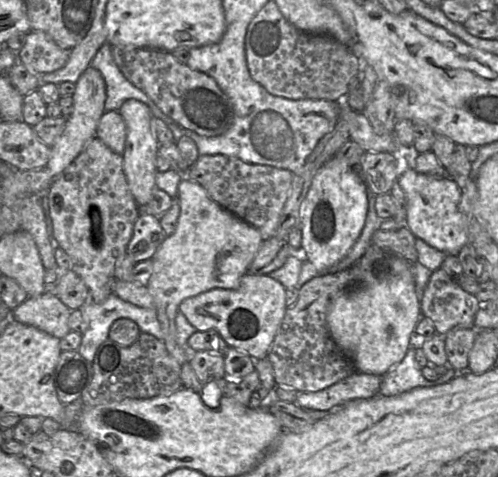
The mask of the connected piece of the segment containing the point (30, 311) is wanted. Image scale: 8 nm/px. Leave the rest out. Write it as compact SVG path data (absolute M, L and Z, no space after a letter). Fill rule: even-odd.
M42 294L28 297L13 310L11 320L34 326L61 339L70 332L70 314L71 310L58 296Z

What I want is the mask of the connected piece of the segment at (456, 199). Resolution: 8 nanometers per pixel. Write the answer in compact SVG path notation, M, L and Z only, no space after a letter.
M405 157L409 169L401 173L397 181L407 198L407 228L416 238L446 255L458 256L468 243L467 221L460 211L461 192L450 177L434 177L415 170L415 157Z

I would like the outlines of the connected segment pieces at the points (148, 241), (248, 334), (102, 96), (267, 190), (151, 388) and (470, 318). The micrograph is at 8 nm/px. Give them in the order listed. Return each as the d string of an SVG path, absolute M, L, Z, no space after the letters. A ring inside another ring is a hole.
M141 213L134 224L133 235L126 247L126 253L135 263L151 259L166 237L159 217Z
M247 272L237 290L214 288L183 300L179 312L198 331L216 330L229 347L247 353L253 360L267 356L284 319L286 288L265 274Z
M88 66L75 83L73 111L67 117L66 126L61 136L51 146L51 156L45 166L53 177L57 177L80 154L87 143L95 137L98 122L106 112L106 85L102 74Z
M223 154L200 155L186 170L183 180L199 183L221 207L255 227L263 241L276 235L282 210L288 199L293 173L268 165L249 164Z
M141 332L137 340L123 347L107 339L97 349L92 361L92 376L82 391L84 407L131 399L150 399L168 395L182 388L181 367L168 352L163 340Z
M439 268L430 276L420 309L425 317L433 321L436 333L446 335L452 328L473 329L480 303L476 296L464 291Z

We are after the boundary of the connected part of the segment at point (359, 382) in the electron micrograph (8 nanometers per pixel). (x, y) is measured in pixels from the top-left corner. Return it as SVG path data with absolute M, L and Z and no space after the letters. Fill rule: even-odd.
M354 372L339 382L317 392L299 392L298 406L307 410L327 411L355 400L379 394L382 376Z

